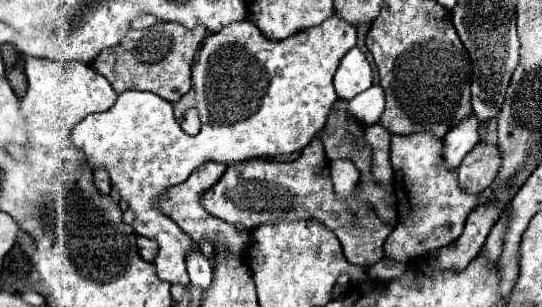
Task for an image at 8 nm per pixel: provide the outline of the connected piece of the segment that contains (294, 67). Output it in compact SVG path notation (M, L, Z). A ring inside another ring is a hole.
M336 16L328 18L328 22L324 22L324 26L300 30L298 34L294 34L282 42L264 40L264 36L260 34L260 30L254 24L248 24L244 20L234 22L220 32L206 36L206 40L200 48L198 60L192 66L195 107L202 125L200 134L188 136L186 132L182 132L180 124L174 118L172 104L164 102L154 92L142 92L142 90L126 90L126 92L118 94L118 100L110 110L106 110L104 114L90 114L77 124L72 131L72 142L80 150L86 152L86 158L88 158L88 164L92 170L106 168L110 172L112 186L120 192L119 205L122 211L131 210L136 214L136 220L132 224L136 234L154 238L158 242L160 250L158 250L158 256L154 258L154 266L156 266L156 274L160 280L170 282L170 284L180 284L180 286L188 284L184 256L190 250L190 244L194 244L194 242L168 216L158 212L158 208L156 208L158 196L164 194L166 188L184 182L190 176L190 172L198 166L202 166L204 162L220 162L220 164L244 162L244 160L260 158L260 156L292 154L292 152L300 152L304 146L308 146L310 140L326 124L326 116L328 116L334 100L338 98L334 92L334 86L332 86L332 76L334 76L342 56L354 44L356 44L356 28Z

